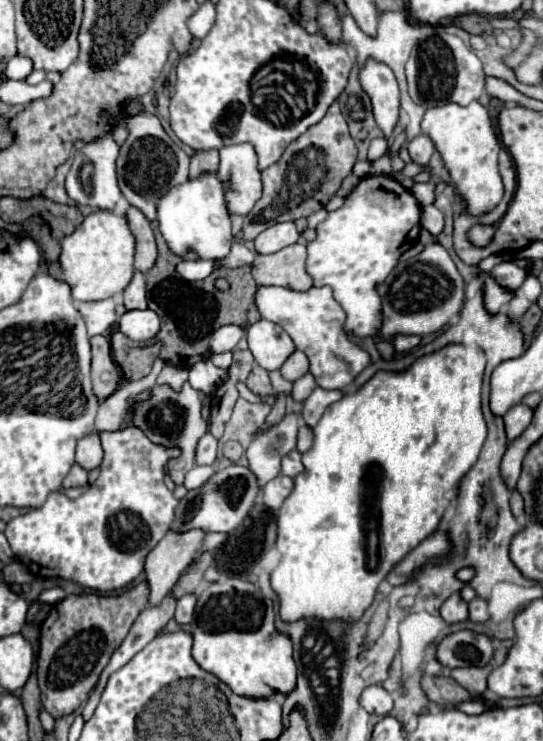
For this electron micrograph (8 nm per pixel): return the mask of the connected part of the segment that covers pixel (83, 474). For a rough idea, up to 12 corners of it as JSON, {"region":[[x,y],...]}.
{"region":[[79,465],[71,467],[63,481],[65,489],[87,487],[87,471]]}

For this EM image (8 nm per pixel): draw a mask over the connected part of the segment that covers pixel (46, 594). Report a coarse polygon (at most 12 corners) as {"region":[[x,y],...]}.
{"region":[[59,587],[43,591],[37,599],[43,603],[57,603],[65,591]]}

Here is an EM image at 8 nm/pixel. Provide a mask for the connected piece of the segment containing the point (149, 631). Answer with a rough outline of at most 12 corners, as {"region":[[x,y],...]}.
{"region":[[171,595],[159,607],[147,607],[133,623],[127,639],[83,709],[83,721],[93,717],[111,673],[135,657],[161,627],[173,619]]}

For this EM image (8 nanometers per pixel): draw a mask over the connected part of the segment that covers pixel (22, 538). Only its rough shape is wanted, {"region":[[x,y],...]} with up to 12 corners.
{"region":[[101,431],[97,481],[7,523],[37,577],[127,587],[179,501],[179,447]]}

